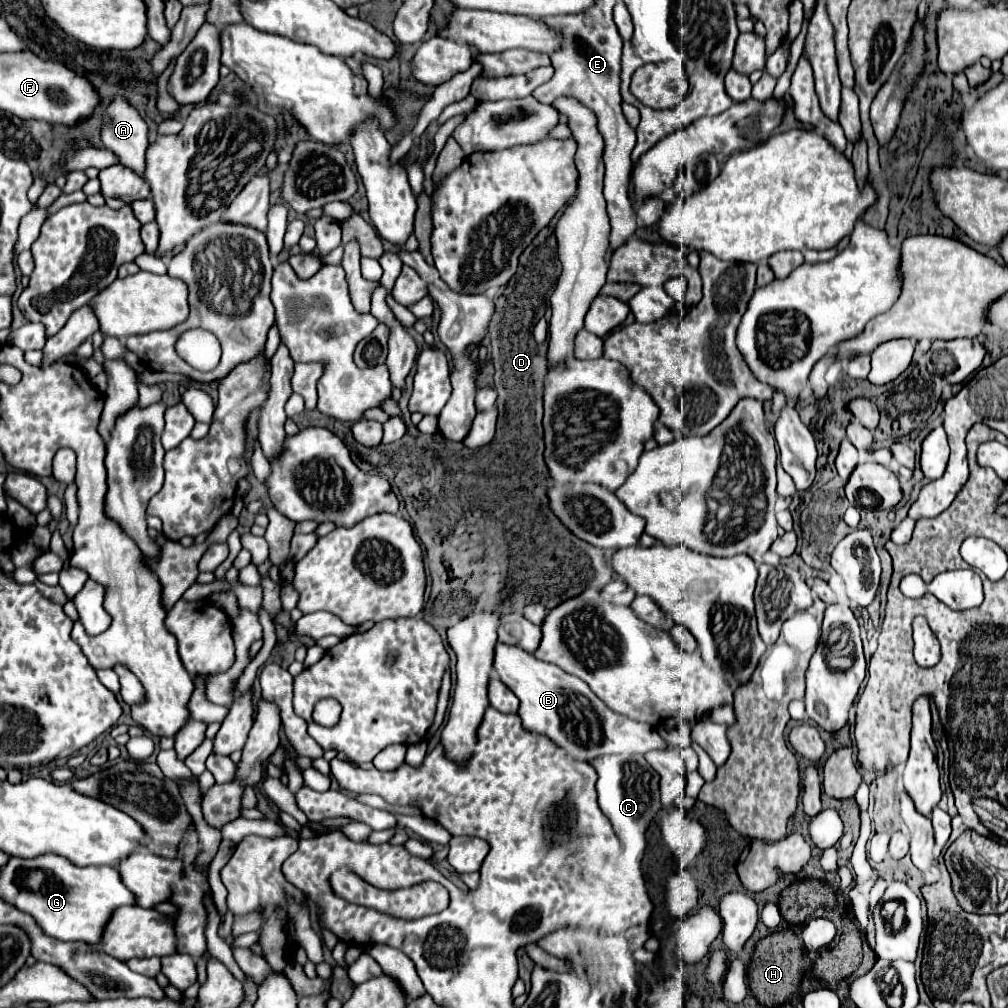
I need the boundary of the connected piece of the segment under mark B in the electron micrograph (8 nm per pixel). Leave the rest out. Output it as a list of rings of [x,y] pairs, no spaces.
[[[497,642],[493,664],[497,678],[521,700],[519,716],[523,726],[551,738],[573,760],[591,762],[603,754],[645,754],[649,750],[669,748],[669,744],[659,736],[655,728],[609,710],[583,680],[563,672],[559,666],[537,660],[533,654],[521,650],[519,646]]]

